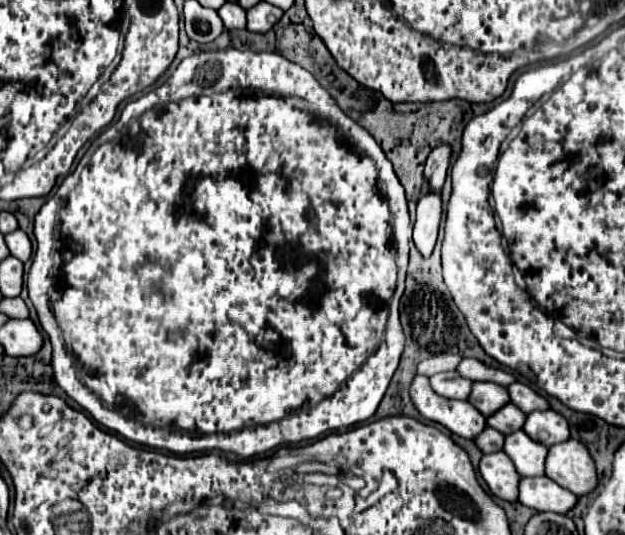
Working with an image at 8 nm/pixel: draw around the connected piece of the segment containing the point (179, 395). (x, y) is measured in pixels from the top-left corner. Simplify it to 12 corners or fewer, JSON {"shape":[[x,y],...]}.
{"shape":[[193,54],[35,216],[57,384],[175,454],[375,414],[407,200]]}

